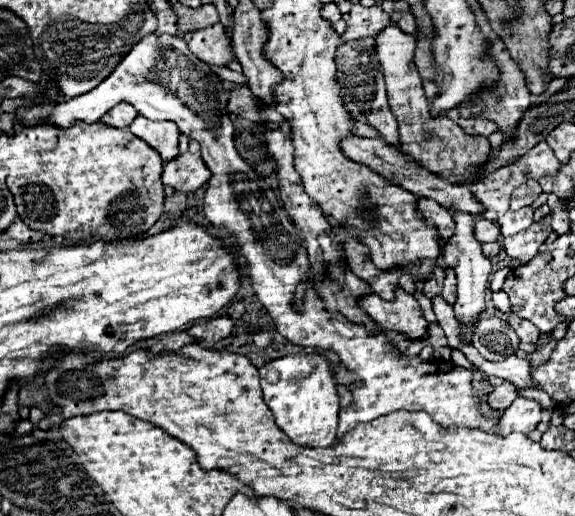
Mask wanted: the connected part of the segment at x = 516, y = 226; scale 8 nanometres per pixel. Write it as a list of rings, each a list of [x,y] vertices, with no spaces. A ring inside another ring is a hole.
[[[525,206],[525,208],[519,208],[515,212],[509,210],[497,222],[501,226],[503,236],[513,236],[513,234],[517,234],[517,232],[521,232],[533,224],[533,208]]]

